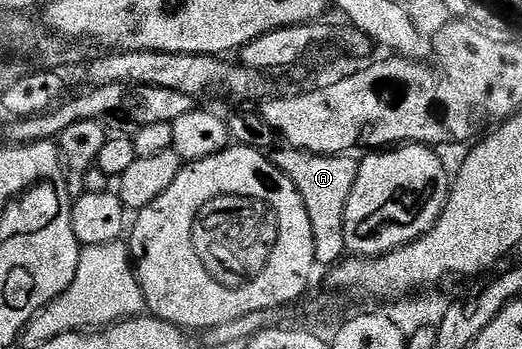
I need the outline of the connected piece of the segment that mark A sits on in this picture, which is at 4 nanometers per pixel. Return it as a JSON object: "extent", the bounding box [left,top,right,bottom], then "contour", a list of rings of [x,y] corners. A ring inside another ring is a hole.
{"extent":[272,148,359,268],"contour":[[[281,148],[272,154],[274,167],[300,192],[304,208],[308,208],[308,220],[312,220],[314,261],[319,267],[333,268],[343,261],[347,253],[344,244],[344,212],[348,208],[348,196],[352,196],[352,184],[356,184],[359,159],[346,154],[313,154],[307,150]]]}

